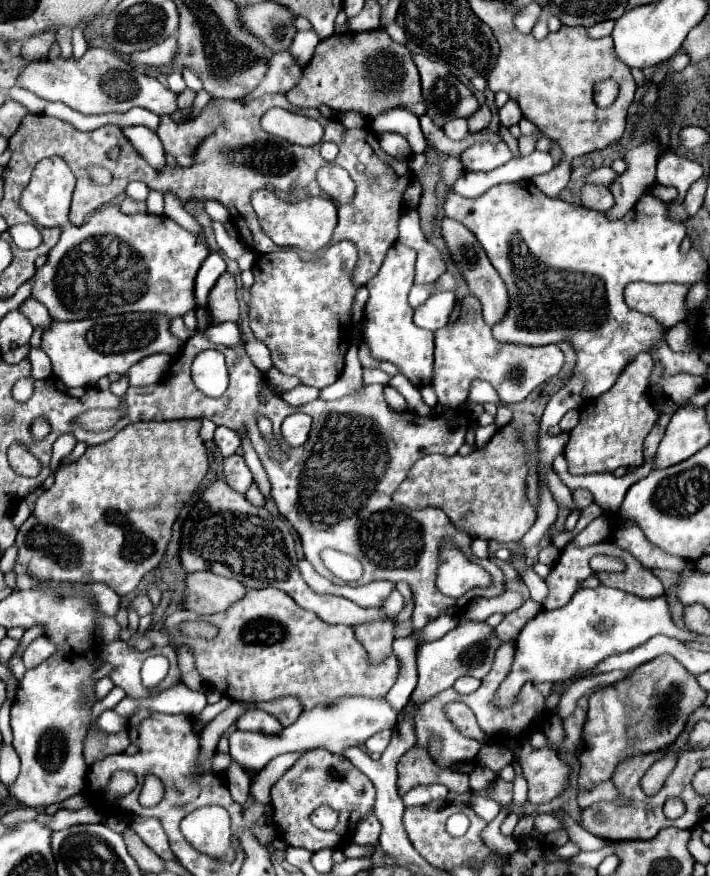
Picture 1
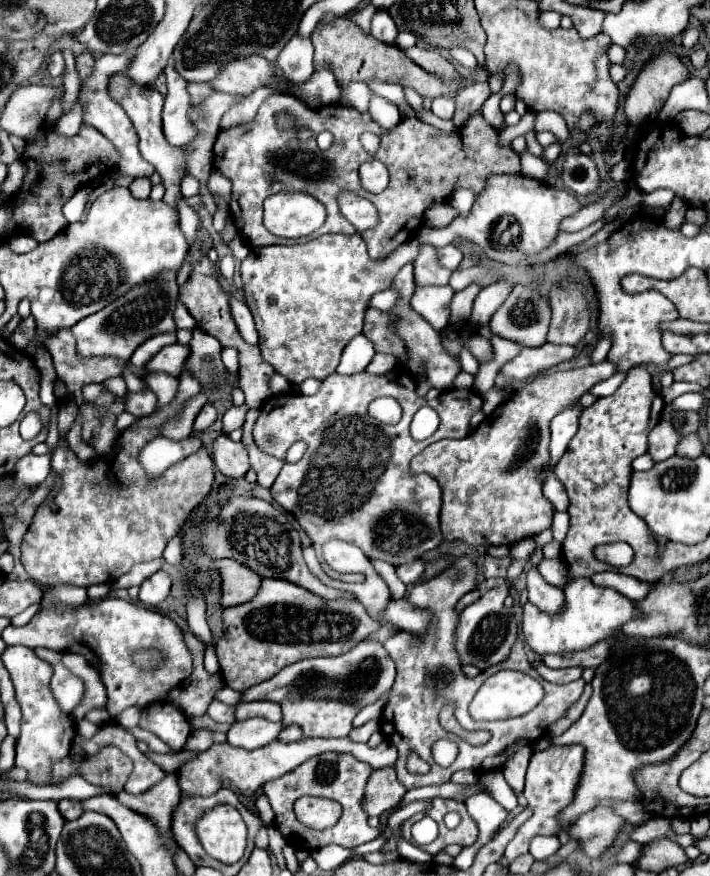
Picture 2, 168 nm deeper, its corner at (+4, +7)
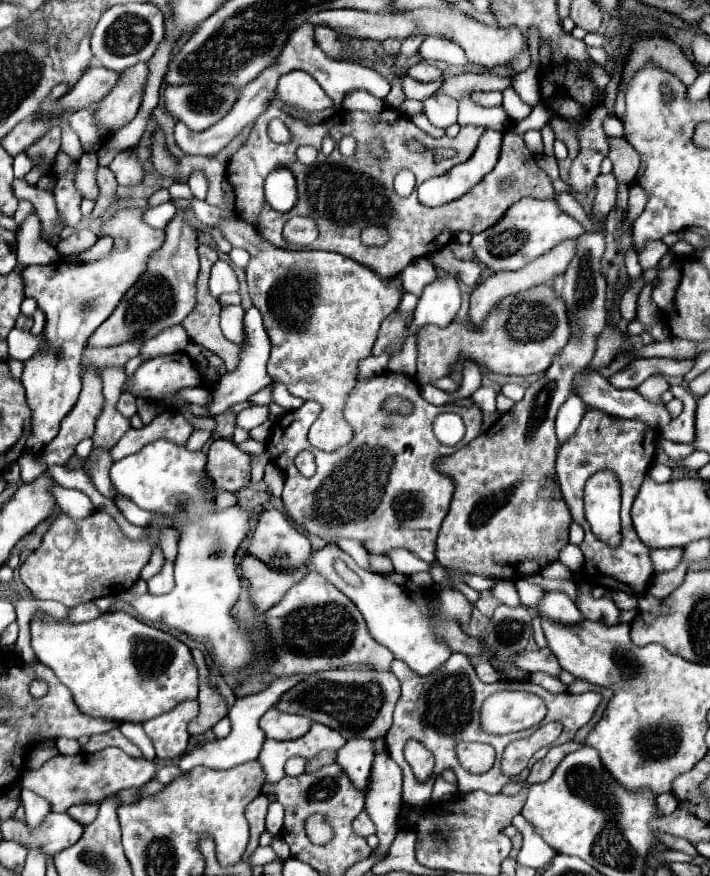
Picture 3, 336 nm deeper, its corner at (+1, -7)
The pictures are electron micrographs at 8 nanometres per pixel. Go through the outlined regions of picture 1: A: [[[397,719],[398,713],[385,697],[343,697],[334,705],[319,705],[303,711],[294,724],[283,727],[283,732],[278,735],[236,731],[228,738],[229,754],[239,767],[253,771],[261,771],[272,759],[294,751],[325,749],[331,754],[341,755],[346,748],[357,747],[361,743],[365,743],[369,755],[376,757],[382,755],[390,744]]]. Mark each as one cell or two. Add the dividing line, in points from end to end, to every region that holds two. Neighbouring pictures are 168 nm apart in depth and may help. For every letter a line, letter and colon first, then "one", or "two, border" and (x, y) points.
A: two, border (392, 730), (378, 731), (364, 742)

